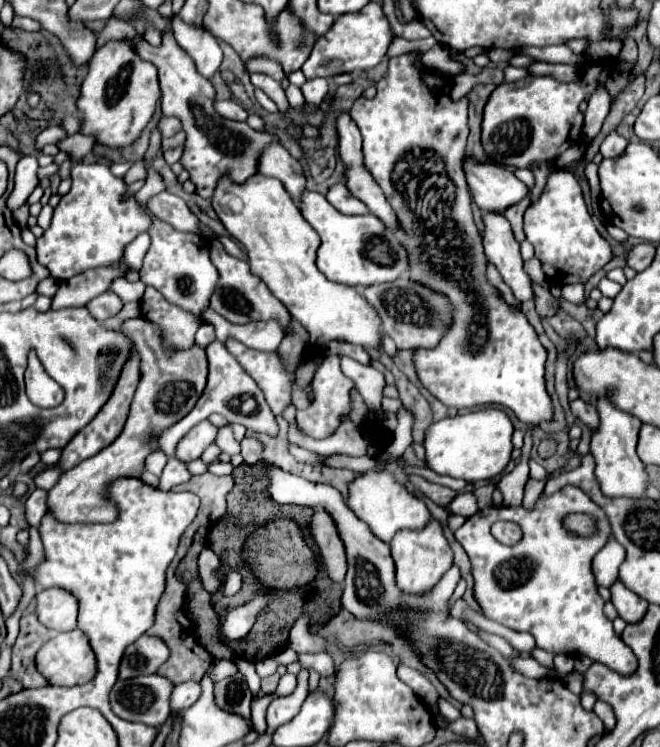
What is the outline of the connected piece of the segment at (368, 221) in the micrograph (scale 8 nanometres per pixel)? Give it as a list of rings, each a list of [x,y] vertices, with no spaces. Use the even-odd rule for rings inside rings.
[[[305,192],[299,208],[303,218],[321,238],[317,266],[327,280],[345,286],[373,286],[395,282],[409,270],[409,252],[403,246],[401,236],[389,230],[377,216],[345,216],[335,210],[319,192]]]

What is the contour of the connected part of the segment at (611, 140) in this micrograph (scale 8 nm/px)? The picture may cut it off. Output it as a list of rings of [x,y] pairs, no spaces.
[[[611,132],[611,134],[605,138],[605,142],[601,144],[601,154],[603,154],[603,158],[619,158],[619,156],[625,152],[627,144],[629,144],[629,142],[627,142],[621,134]]]

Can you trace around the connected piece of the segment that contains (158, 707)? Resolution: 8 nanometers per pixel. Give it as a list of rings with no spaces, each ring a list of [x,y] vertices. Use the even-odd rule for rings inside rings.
[[[149,674],[133,680],[117,680],[109,692],[111,710],[129,722],[141,722],[159,728],[171,716],[169,696],[173,682]]]

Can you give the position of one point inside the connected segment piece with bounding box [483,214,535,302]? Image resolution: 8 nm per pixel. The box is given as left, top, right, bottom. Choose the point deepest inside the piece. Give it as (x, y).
(501, 250)

